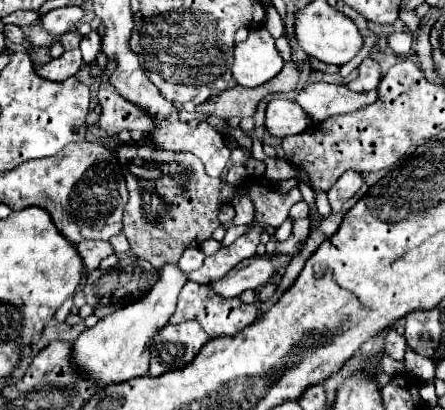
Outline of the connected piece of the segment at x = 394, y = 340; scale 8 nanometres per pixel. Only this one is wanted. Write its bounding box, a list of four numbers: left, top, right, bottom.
[384,329,406,361]

